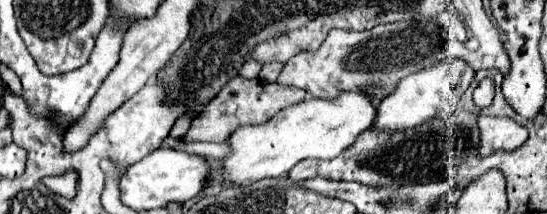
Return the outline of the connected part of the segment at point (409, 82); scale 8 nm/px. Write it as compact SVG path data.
M443 60L431 68L425 68L423 72L405 76L397 84L395 92L389 94L383 102L379 102L377 118L373 126L383 132L397 132L397 130L415 128L429 118L445 116L451 108L451 98L455 98L455 104L457 104L463 92L473 82L473 76L475 76L475 70L465 60Z

